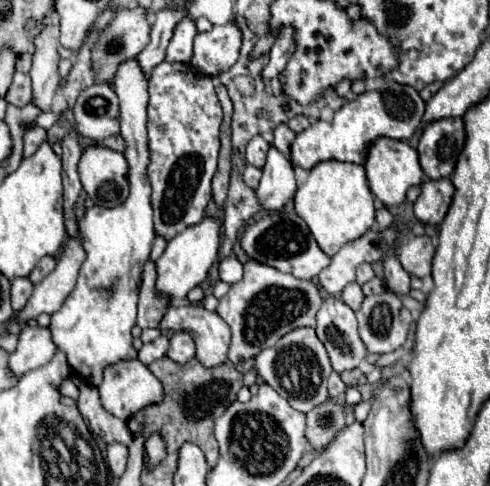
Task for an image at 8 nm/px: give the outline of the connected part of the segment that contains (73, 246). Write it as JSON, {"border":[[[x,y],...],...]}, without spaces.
{"border":[[[68,238],[66,246],[58,258],[56,268],[34,286],[34,292],[26,306],[18,312],[20,320],[26,322],[30,318],[36,318],[38,314],[54,314],[64,304],[66,296],[74,290],[80,266],[84,262],[86,254],[82,248],[82,242],[78,238]]]}

